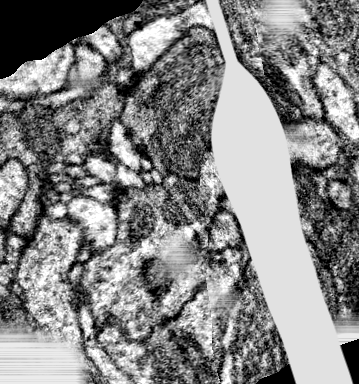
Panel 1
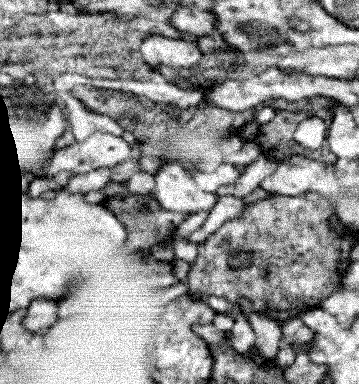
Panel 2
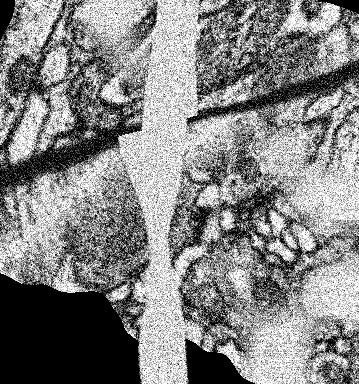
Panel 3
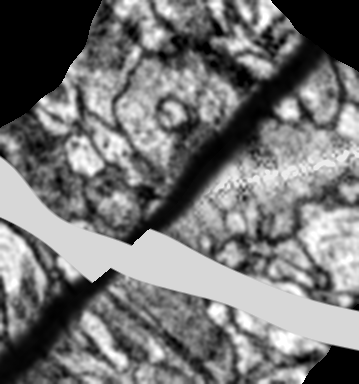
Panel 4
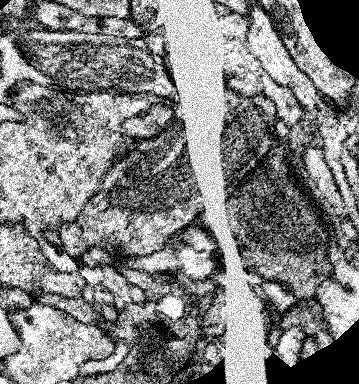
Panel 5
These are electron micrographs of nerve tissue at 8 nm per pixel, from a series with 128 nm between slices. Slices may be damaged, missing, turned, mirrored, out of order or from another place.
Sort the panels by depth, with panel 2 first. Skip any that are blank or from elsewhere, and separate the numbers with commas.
2, 4, 1, 3, 5

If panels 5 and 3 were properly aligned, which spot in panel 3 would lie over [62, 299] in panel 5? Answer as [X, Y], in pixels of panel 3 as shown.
[331, 250]

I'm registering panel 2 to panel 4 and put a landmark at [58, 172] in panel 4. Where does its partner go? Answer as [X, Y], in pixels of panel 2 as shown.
[351, 110]

